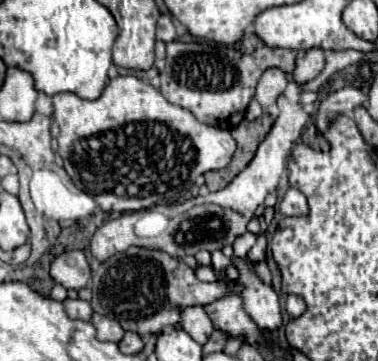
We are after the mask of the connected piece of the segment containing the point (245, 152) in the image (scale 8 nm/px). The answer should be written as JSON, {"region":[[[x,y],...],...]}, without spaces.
{"region":[[[264,113],[260,119],[256,119],[256,121],[244,119],[238,127],[232,129],[232,137],[238,143],[238,149],[236,149],[236,155],[232,157],[232,163],[224,171],[220,171],[222,173],[220,177],[226,177],[226,183],[232,177],[236,177],[254,159],[258,145],[264,141],[264,137],[272,129],[272,125],[274,125],[274,117]]]}

